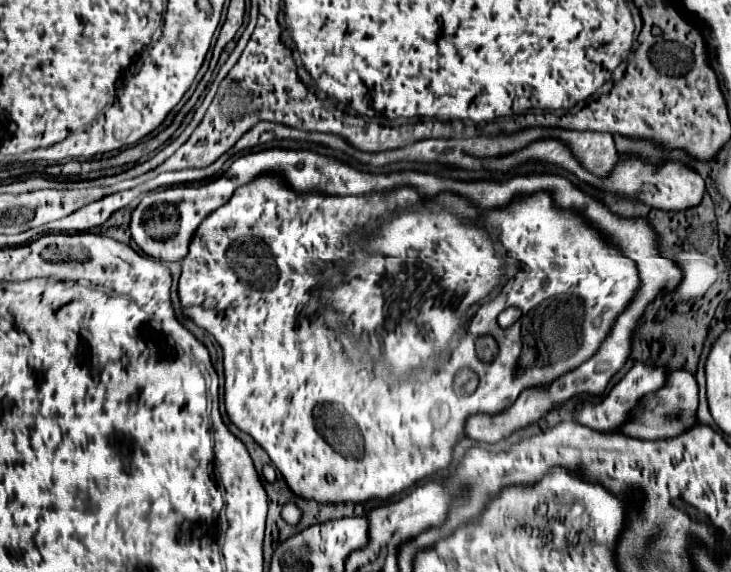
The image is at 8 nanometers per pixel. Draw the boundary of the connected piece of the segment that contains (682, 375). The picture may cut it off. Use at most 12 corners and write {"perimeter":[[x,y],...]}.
{"perimeter":[[672,371],[620,431],[678,437],[696,423],[698,383]]}

